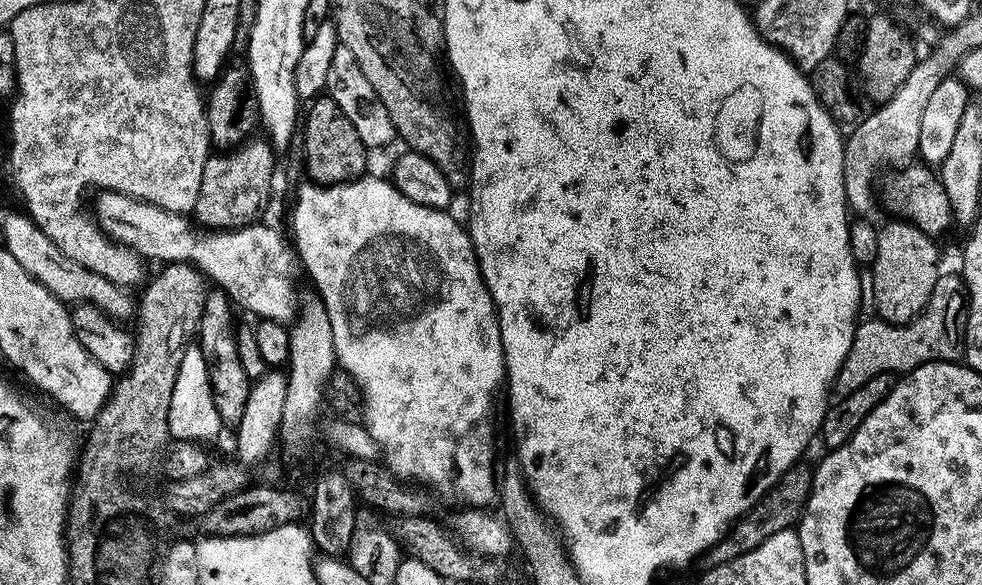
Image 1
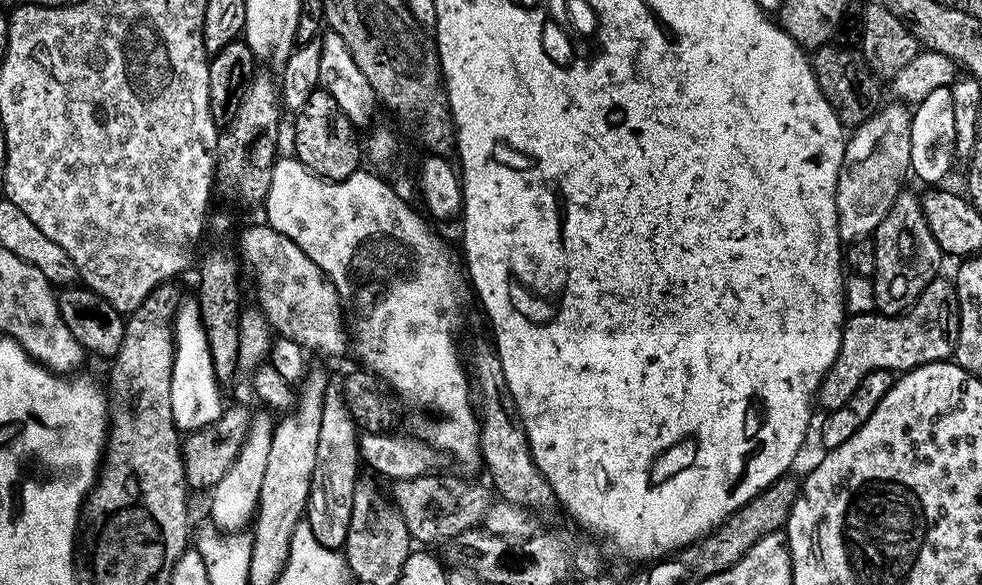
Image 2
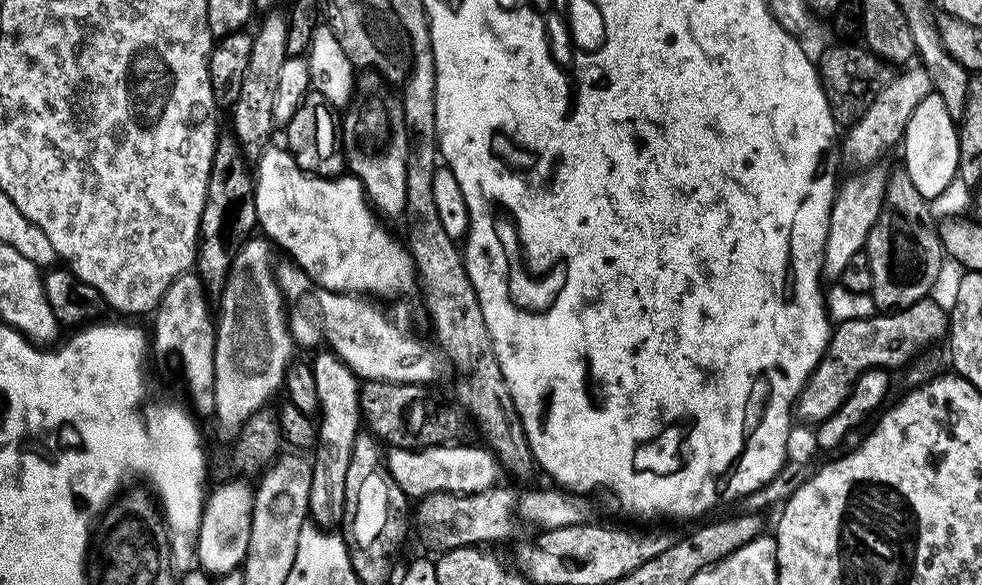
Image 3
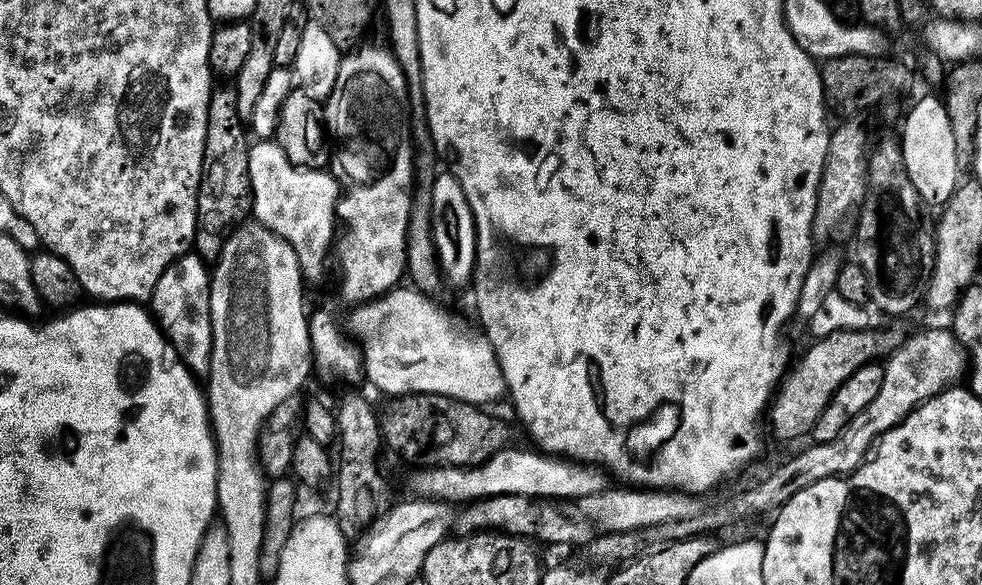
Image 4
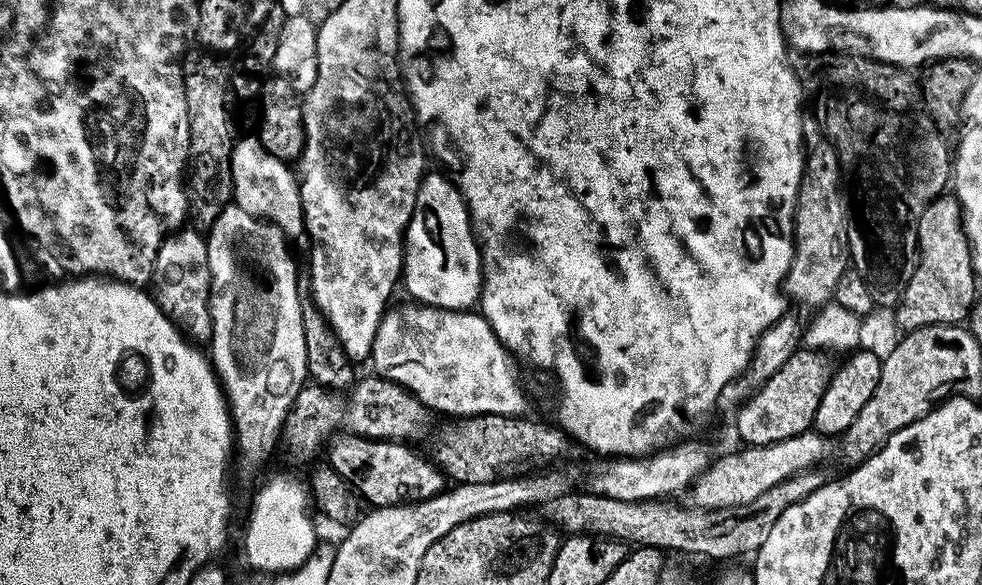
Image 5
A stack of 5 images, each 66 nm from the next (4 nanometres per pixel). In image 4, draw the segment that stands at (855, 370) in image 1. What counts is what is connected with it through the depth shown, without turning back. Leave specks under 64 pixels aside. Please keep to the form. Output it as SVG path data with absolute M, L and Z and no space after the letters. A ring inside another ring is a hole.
M868 328L843 329L841 332L826 334L811 342L813 344L801 354L796 369L794 364L787 373L786 379L781 383L770 404L770 432L780 440L807 437L812 431L814 422L818 422L818 414L822 414L830 398L834 398L834 390L838 390L838 386L842 386L842 382L846 382L846 378L850 378L854 370L877 359L876 344L880 348L889 347L886 337L880 336L876 340L875 334Z

